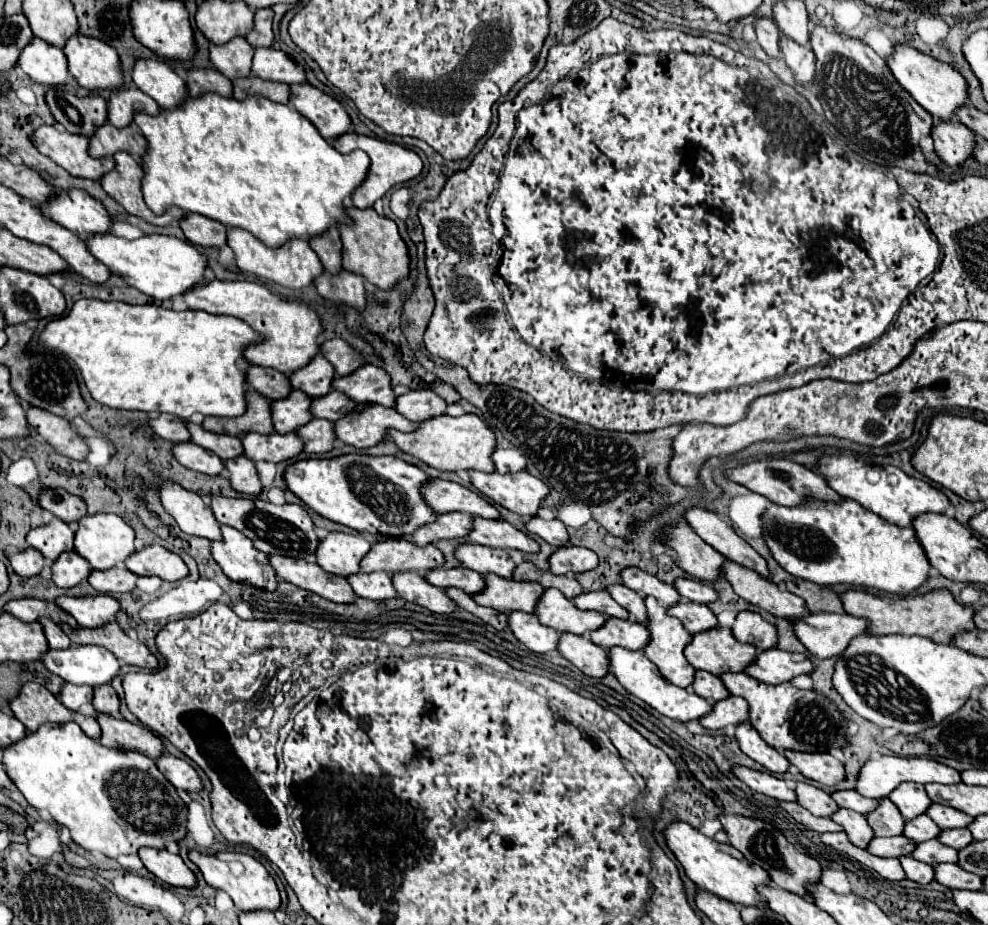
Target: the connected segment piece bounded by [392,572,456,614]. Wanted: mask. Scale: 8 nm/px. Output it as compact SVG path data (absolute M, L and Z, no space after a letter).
M400 572L392 576L392 582L400 598L424 606L434 614L452 614L456 610L456 604L446 596L446 592L426 582L418 572Z

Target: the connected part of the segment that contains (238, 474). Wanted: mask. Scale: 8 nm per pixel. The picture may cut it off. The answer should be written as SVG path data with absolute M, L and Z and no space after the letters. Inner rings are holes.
M240 456L234 460L226 462L226 470L230 476L230 484L234 490L246 494L246 496L260 496L262 492L262 482L258 478L256 466L250 458Z

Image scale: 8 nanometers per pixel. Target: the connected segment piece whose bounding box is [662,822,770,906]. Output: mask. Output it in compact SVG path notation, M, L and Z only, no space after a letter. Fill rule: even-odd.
M672 822L662 830L662 834L666 838L668 848L672 850L676 860L682 864L686 876L698 888L704 888L724 900L730 900L732 904L744 904L744 906L764 904L766 906L766 902L756 892L756 886L770 882L768 872L762 870L760 866L748 862L734 846L714 842L712 838L706 838L702 832L698 832L696 828L692 828L686 822Z

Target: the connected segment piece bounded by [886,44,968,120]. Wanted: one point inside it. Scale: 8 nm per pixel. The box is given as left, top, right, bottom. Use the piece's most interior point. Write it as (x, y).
(936, 86)

